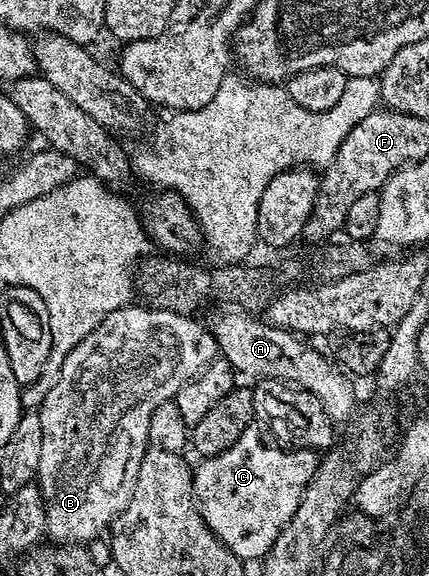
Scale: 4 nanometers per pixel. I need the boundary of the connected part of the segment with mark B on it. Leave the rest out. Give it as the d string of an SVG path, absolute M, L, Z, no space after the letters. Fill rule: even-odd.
M126 306L124 308L114 308L67 358L61 367L59 378L55 386L45 395L45 400L41 403L39 415L43 426L43 451L39 457L39 470L35 483L41 489L41 497L45 500L45 532L50 536L52 543L57 546L68 546L70 544L88 545L88 540L93 540L101 531L103 533L110 527L113 520L125 509L128 500L131 498L132 488L135 486L136 475L139 474L140 463L143 462L145 453L150 447L149 427L151 426L151 414L155 414L158 406L163 406L163 402L174 399L177 392L187 382L191 382L201 371L211 363L218 355L217 340L212 331L205 328L192 315L173 313L169 309L155 309L146 306Z

